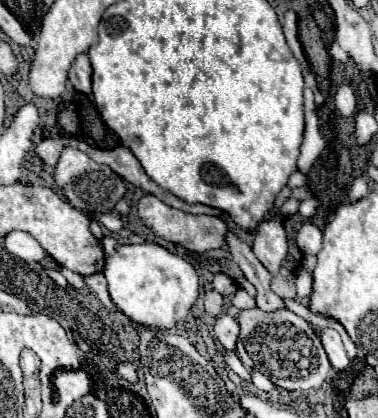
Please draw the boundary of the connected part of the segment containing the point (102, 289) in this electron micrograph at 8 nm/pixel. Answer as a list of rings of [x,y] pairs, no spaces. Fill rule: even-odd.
[[[95,273],[95,275],[89,275],[85,277],[85,283],[91,287],[91,291],[97,293],[97,297],[101,299],[103,307],[111,313],[117,311],[117,307],[113,307],[113,301],[109,299],[109,293],[107,293],[107,283],[105,283],[105,275],[103,273]]]

